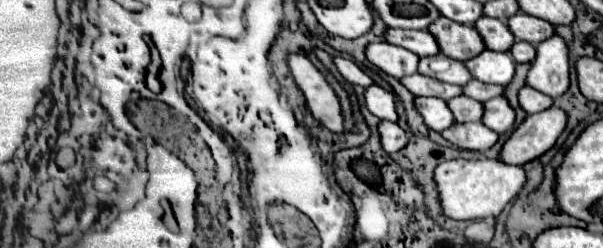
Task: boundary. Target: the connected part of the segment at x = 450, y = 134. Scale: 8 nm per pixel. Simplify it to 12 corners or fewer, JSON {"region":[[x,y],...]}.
{"region":[[482,122],[452,124],[442,136],[462,150],[488,150],[498,134]]}

